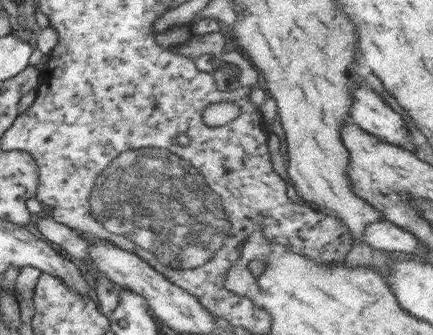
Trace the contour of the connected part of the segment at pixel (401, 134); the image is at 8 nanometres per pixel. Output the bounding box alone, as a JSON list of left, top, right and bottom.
[350,87,415,151]

